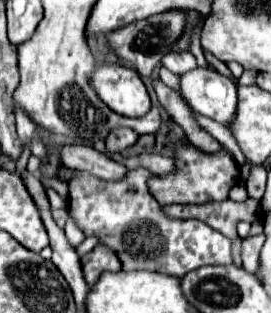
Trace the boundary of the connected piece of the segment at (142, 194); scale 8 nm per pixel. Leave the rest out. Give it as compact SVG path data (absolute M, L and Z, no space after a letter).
M135 169L127 175L123 181L103 181L97 179L89 173L79 173L71 185L69 185L69 201L71 201L71 215L75 223L83 229L83 233L99 237L99 241L119 253L119 259L123 263L125 271L133 269L155 269L163 273L171 273L175 277L183 277L185 273L203 267L203 265L231 265L233 263L233 253L231 253L231 239L221 235L219 231L211 229L203 221L197 219L167 219L157 201L151 197L145 181L151 177L149 171L145 169Z

